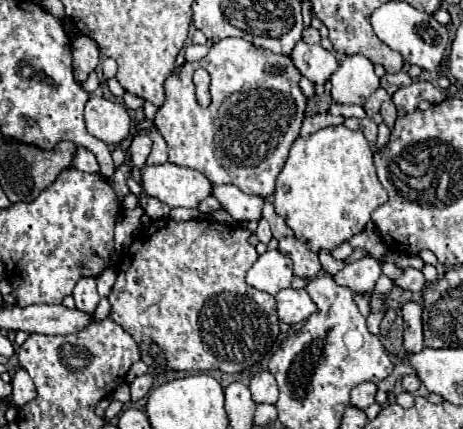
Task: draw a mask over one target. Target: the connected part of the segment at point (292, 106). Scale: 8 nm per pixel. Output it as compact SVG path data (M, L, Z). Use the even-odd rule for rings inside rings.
M225 38L215 42L203 60L193 64L185 62L183 68L175 70L165 80L167 102L157 110L153 124L157 126L157 130L161 132L161 136L169 146L169 162L199 170L213 184L235 184L245 194L253 194L261 198L271 196L275 188L275 178L279 176L287 160L291 144L299 136L305 116L307 98L299 88L299 80L301 74L293 66L289 56L273 54L265 48L245 42L243 38ZM197 68L205 68L211 76L213 102L209 108L201 108L195 102L195 86L191 82L191 76Z

